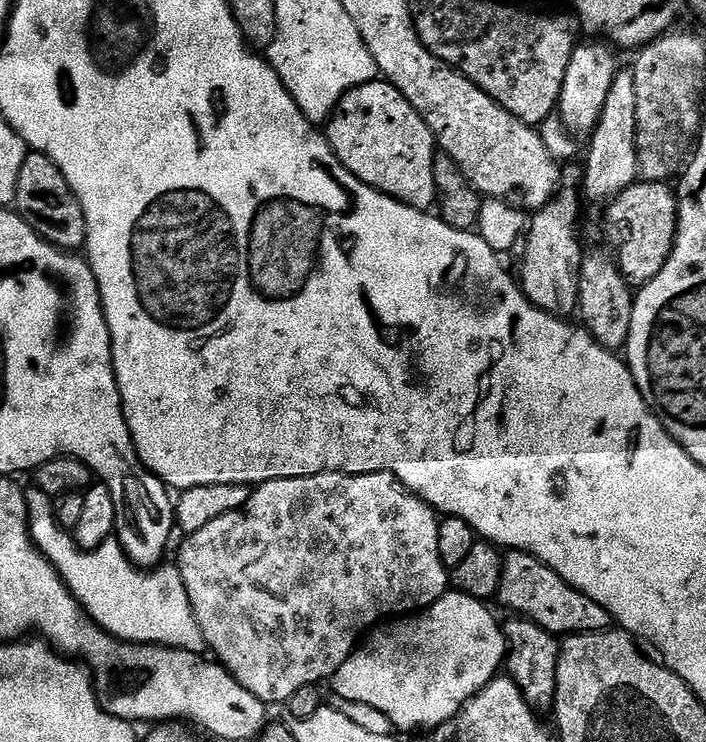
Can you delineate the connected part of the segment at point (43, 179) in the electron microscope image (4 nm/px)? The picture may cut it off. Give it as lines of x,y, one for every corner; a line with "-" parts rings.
29,151
18,178
18,194
14,208
46,243
61,250
80,250
85,247
88,231
84,211
74,190
70,190
62,170
58,170
58,166
49,156

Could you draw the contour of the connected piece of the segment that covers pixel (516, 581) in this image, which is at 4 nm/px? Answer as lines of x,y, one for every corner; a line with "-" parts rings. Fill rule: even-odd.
509,551
504,556
498,600
512,611
509,613
537,624
557,638
603,632
610,624
607,610
598,606
598,602
570,587
554,570
525,552

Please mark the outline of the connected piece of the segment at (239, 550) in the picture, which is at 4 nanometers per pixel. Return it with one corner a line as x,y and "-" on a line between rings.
323,472
306,478
286,478
259,485
241,508
230,514
222,514
222,518
214,518
214,522
202,526
202,530
192,536
183,537
184,545
180,548
178,567
192,613
204,635
204,643
209,649
212,647
211,655
265,706
283,705
290,694
302,690
302,686
319,685
320,680
331,678
369,630
389,618
404,618
428,608
449,591
450,572
438,554
439,525
436,509
409,492
402,481
394,478
394,474
379,472
347,476
341,472

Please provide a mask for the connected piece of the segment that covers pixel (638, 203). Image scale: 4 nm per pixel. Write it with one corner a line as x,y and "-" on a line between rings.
637,182
631,184
621,196
607,205
604,216
604,232
612,243
611,251
620,266
620,273
633,289
649,284
666,266
676,241
675,191
664,182

